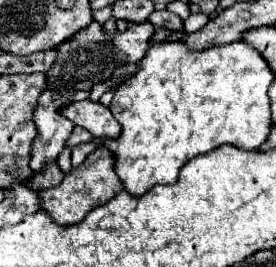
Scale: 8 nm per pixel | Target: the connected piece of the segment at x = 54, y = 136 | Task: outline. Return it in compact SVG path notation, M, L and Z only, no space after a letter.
M93 20L85 30L77 32L71 40L67 40L59 46L57 60L55 60L53 68L47 72L49 86L41 94L37 108L35 108L35 114L33 114L33 122L37 126L37 140L33 144L33 158L29 162L33 176L37 172L41 172L45 164L57 162L59 154L65 148L65 140L69 138L69 132L73 130L73 124L59 124L57 110L63 106L63 102L69 96L73 96L77 90L89 90L93 84L109 78L117 66L127 64L127 62L137 64L145 56L153 32L155 32L153 24L141 22L141 24L129 24L127 30L119 32L115 36L105 36L103 30L99 28L99 24Z

